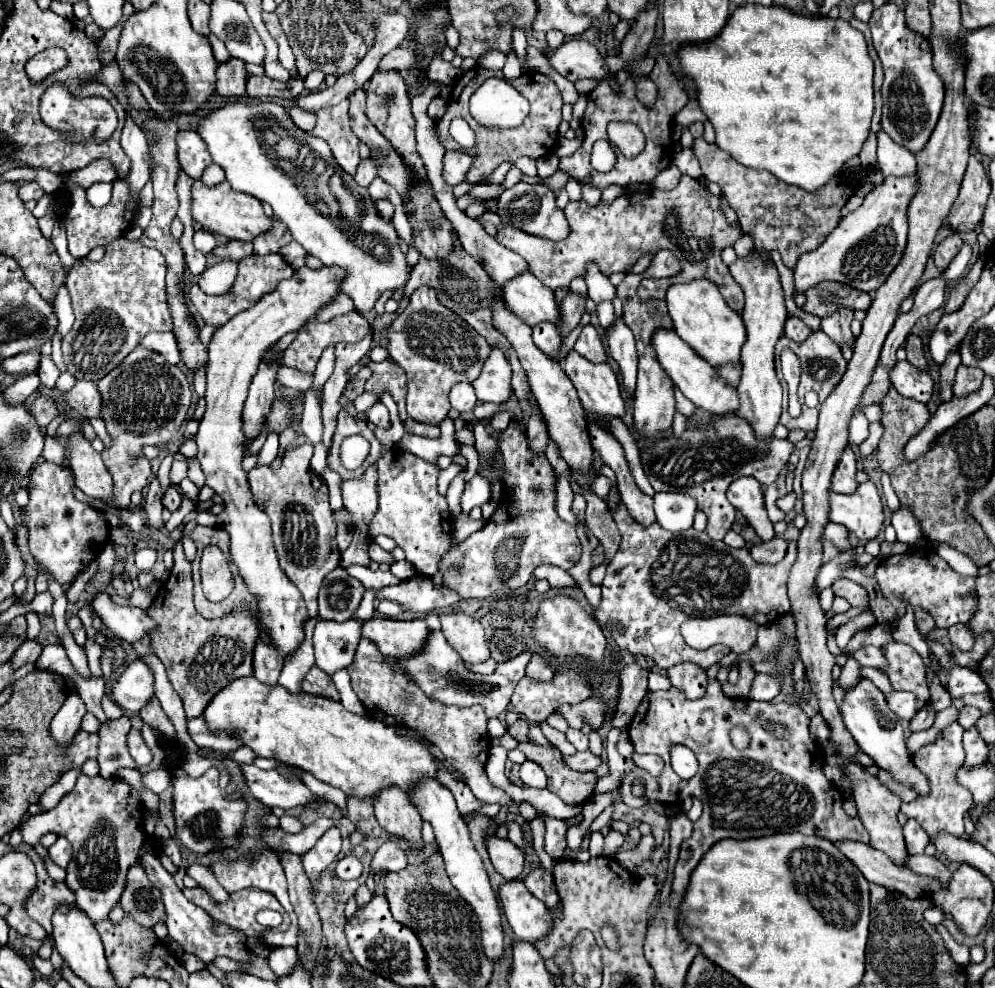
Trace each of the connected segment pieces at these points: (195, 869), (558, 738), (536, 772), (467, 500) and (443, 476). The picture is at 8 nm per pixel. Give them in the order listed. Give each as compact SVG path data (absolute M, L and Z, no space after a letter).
M190 864L190 866L186 866L186 874L192 876L202 888L206 888L208 892L212 892L212 896L214 896L216 900L228 898L228 892L218 884L214 872L212 872L208 866L202 866L202 864Z
M540 722L540 730L542 730L542 734L564 754L564 756L570 756L570 754L574 754L576 752L576 748L568 742L568 738L566 738L566 734L562 734L562 732L558 732L558 730L554 730L552 726L548 726L546 722Z
M526 760L520 766L520 780L522 780L524 786L530 786L530 788L546 788L544 770L540 770L540 766L536 766L530 760Z
M474 476L472 482L465 484L461 496L462 513L468 515L474 507L482 507L490 500L490 486L485 478Z
M450 464L446 470L440 470L440 474L438 474L438 490L440 490L442 494L446 494L448 484L452 482L452 478L454 478L462 468L464 468L464 466L460 466L460 464Z

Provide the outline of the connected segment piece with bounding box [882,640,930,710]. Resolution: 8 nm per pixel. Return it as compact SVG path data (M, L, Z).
M888 642L882 646L882 654L886 656L884 672L890 678L894 690L908 690L916 694L918 710L930 700L928 682L926 682L926 666L920 654L902 642Z

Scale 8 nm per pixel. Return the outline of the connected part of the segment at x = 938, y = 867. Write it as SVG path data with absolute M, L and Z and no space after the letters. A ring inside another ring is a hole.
M910 856L908 858L908 868L916 874L922 874L922 876L928 876L928 878L936 878L942 886L952 878L952 872L942 864L940 858L936 856Z

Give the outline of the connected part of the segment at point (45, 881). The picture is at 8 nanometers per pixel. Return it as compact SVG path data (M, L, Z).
M28 848L32 854L32 862L36 866L36 874L38 874L38 888L36 892L28 898L26 902L26 910L28 914L50 934L52 932L52 914L58 906L66 904L66 906L78 906L76 904L76 896L74 892L66 886L66 882L54 882L48 872L44 862L38 858L38 854Z

